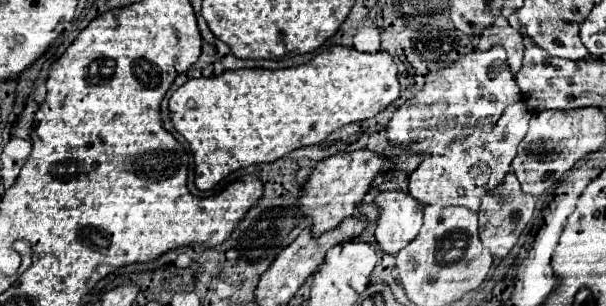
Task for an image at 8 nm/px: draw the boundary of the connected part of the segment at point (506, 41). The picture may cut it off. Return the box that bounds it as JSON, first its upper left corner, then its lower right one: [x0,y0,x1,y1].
[477,17,525,73]

